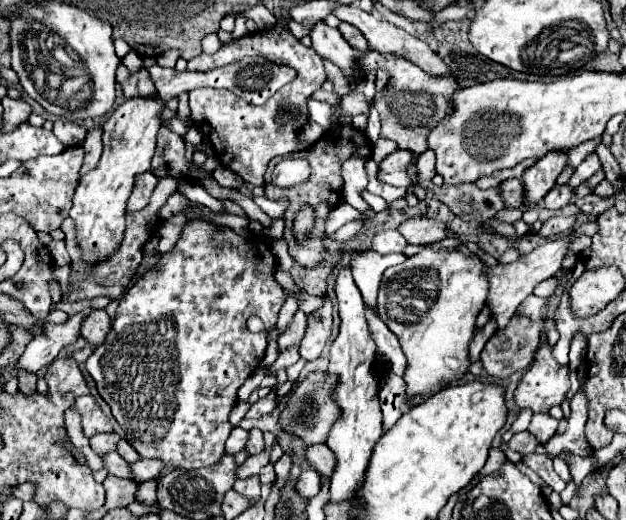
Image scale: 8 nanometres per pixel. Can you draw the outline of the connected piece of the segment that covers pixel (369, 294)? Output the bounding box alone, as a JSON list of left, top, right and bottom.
[351,250,407,308]

